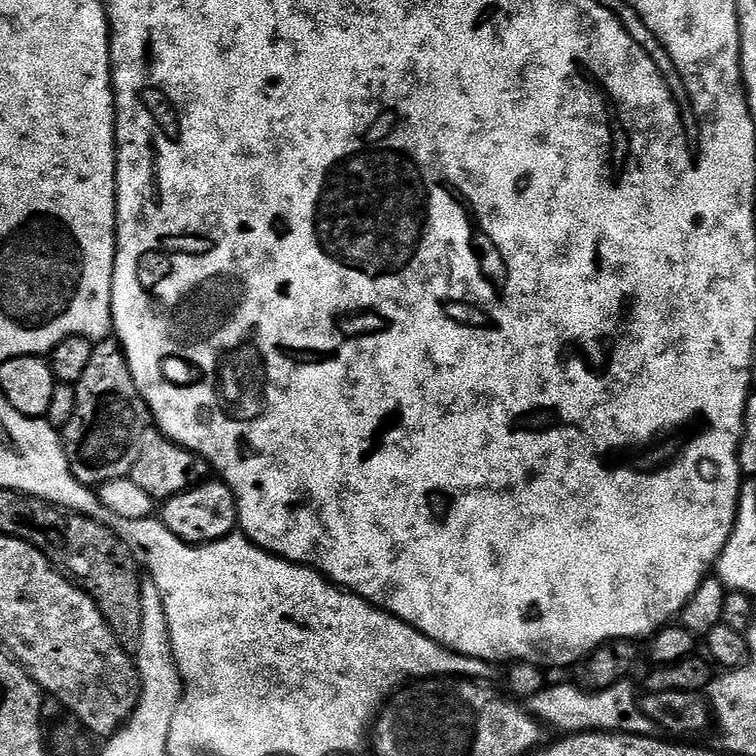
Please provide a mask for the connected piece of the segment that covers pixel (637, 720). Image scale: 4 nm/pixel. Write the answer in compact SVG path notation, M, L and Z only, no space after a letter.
M631 679L619 680L606 690L589 692L575 682L569 684L549 683L541 692L527 701L526 707L541 725L549 729L557 728L560 734L582 732L615 732L626 736L652 736L657 731L656 724L646 718L640 709L638 692L632 689Z

